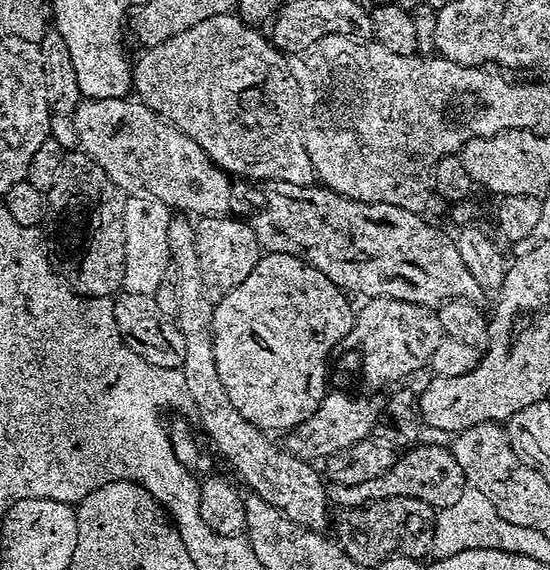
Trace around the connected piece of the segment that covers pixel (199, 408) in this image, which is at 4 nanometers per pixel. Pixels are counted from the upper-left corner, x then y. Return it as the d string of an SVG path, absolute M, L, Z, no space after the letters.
M173 216L167 228L167 248L169 265L177 289L178 312L175 325L179 336L183 336L183 380L185 381L185 398L193 405L197 413L197 422L201 430L213 441L213 446L237 469L237 474L255 493L271 508L275 508L282 518L291 520L302 530L324 531L324 526L331 522L328 510L331 503L327 490L322 485L323 478L312 469L310 463L304 462L295 454L277 446L264 430L255 428L227 400L223 384L215 368L215 348L213 347L213 307L208 294L203 288L203 276L199 276L199 256L195 253L194 223L185 216Z

